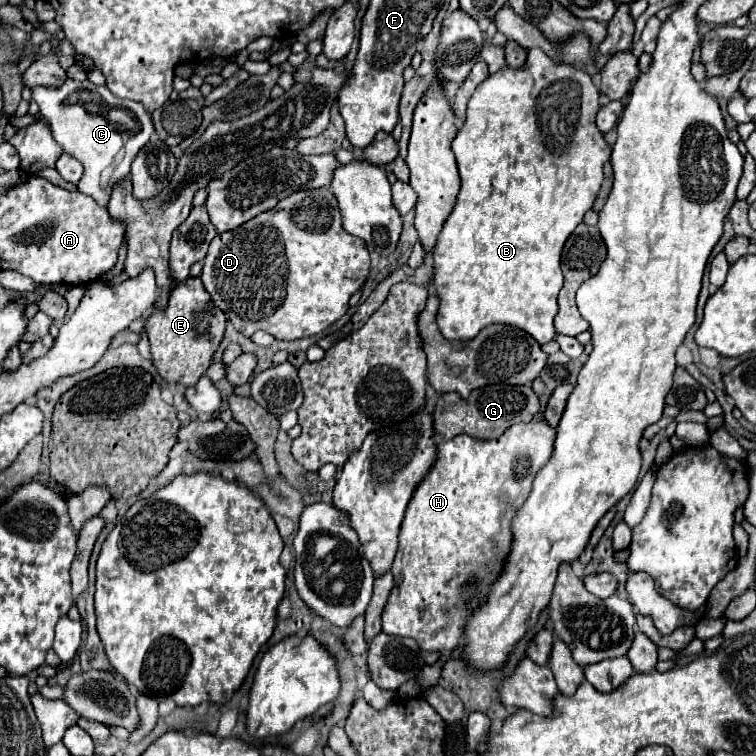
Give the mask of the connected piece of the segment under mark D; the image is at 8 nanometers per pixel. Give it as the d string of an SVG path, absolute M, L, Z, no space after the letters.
M317 188L317 190L299 190L293 192L291 196L287 196L285 200L281 200L277 204L277 208L269 210L269 212L261 212L261 216L255 216L253 220L249 220L249 224L241 224L241 228L235 228L233 232L225 232L225 234L217 234L215 240L209 244L205 262L203 262L203 272L201 272L201 280L205 284L205 290L211 294L213 302L227 314L227 320L233 322L233 326L245 334L245 336L253 336L257 330L265 330L269 334L273 334L277 340L297 340L303 336L313 336L323 332L327 326L331 326L333 322L337 322L349 308L349 298L365 284L367 276L369 276L369 268L371 268L371 260L369 260L369 252L365 248L365 242L361 238L351 236L349 232L345 232L341 228L341 214L337 208L337 200L333 196L333 192L329 188Z

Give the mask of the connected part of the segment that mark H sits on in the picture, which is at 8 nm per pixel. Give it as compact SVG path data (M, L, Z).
M527 422L527 424L515 424L511 428L505 430L503 436L499 436L497 440L473 440L471 436L467 434L459 434L451 440L443 440L443 442L437 442L437 458L435 458L435 464L431 466L431 470L427 472L427 476L421 480L421 484L417 486L417 490L413 492L411 500L409 500L409 506L405 510L405 518L403 518L403 524L401 524L401 532L399 532L399 550L397 550L397 556L395 556L395 562L393 562L393 578L395 578L395 586L389 594L389 600L383 608L383 614L381 614L381 628L385 634L393 634L393 636L409 636L413 638L421 650L427 650L427 652L437 652L437 650L455 650L461 640L463 640L463 632L465 632L465 626L469 622L469 618L485 604L487 600L487 594L489 594L489 586L497 582L497 578L501 576L503 568L505 568L505 562L507 562L507 556L511 552L511 542L513 542L513 532L511 532L511 520L515 518L517 510L523 506L523 502L527 500L529 492L531 492L531 484L533 484L533 478L535 474L539 472L539 468L551 458L551 452L553 452L553 442L555 442L555 430L545 422Z

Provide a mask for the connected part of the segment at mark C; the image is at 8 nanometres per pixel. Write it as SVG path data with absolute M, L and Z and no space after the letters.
M67 78L63 88L33 88L33 100L39 104L41 116L49 124L53 138L63 148L63 152L67 152L69 156L73 156L83 164L83 176L77 182L77 190L91 196L99 206L107 206L113 186L129 176L129 166L133 162L133 156L149 142L151 134L155 132L151 114L143 108L143 104L111 96L107 86L95 86L89 80L75 82Z

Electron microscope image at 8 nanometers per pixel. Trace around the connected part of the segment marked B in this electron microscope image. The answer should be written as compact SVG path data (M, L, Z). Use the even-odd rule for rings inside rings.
M530 49L527 54L525 70L509 70L503 68L501 72L489 76L471 96L467 106L467 120L463 128L457 132L453 140L453 152L457 158L457 170L461 178L461 188L455 200L455 206L451 214L447 216L441 234L437 236L435 248L433 248L433 288L439 296L439 310L437 310L437 324L441 334L451 342L467 342L475 338L485 326L489 324L509 324L515 328L525 330L531 334L539 344L545 344L555 338L553 318L559 310L557 306L557 294L563 286L563 272L561 270L561 250L569 234L575 230L575 226L583 220L583 214L593 206L595 196L603 182L603 164L611 156L611 146L605 142L603 134L599 132L595 124L595 116L599 112L599 90L593 84L591 76L583 70L569 68L569 66L555 66L555 62L543 54L540 49Z

